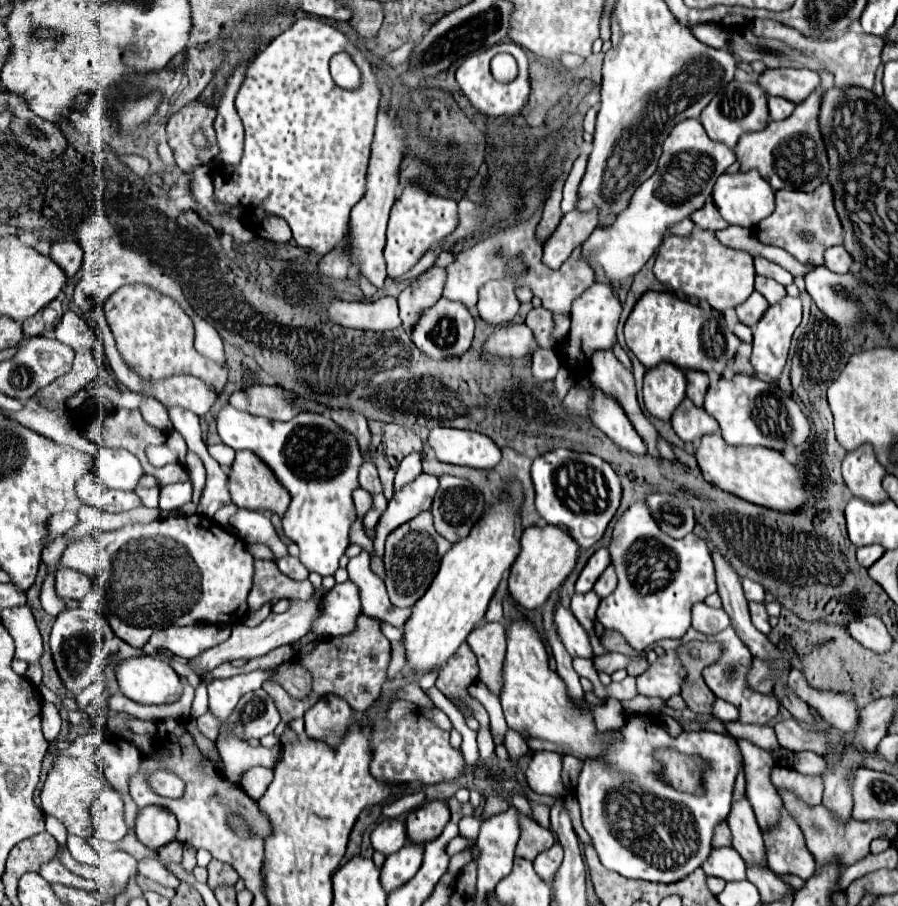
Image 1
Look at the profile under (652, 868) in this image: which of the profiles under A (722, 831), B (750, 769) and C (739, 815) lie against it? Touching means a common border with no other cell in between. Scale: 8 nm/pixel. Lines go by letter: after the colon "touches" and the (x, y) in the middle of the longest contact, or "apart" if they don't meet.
A: touches (712, 832)
B: touches (741, 753)
C: touches (728, 812)

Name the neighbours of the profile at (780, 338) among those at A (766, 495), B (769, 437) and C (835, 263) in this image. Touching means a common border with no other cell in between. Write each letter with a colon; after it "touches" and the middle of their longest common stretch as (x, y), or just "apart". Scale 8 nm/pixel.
A: apart
B: touches (765, 380)
C: apart

